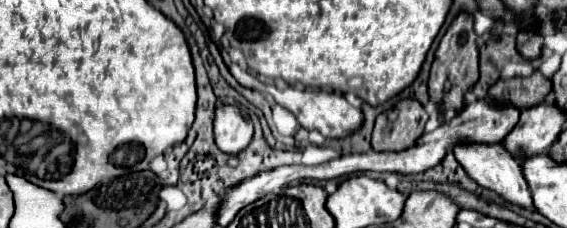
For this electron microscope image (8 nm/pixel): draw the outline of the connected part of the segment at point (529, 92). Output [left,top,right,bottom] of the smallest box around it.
[489,70,551,106]

